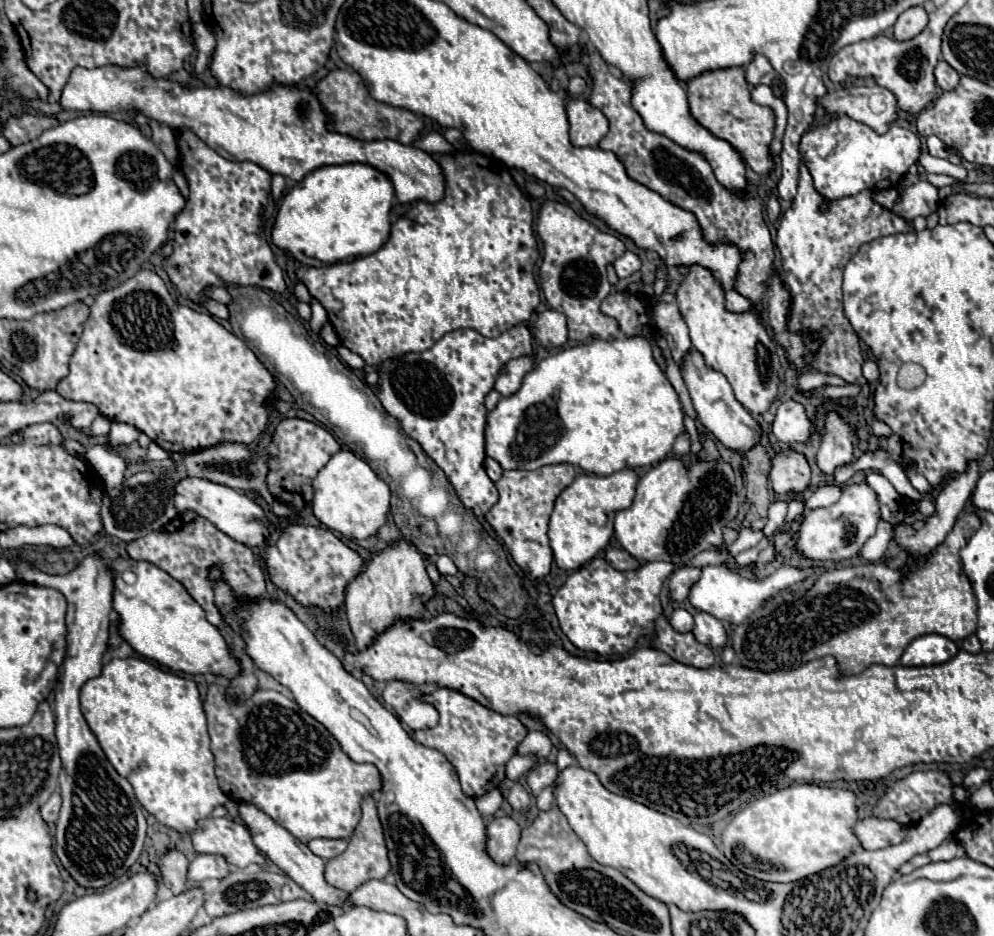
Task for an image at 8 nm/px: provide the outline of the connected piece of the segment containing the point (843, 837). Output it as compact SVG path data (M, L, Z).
M812 783L790 785L738 811L722 833L722 853L750 877L790 883L832 867L850 855L860 845L852 833L856 821L856 795L852 791Z

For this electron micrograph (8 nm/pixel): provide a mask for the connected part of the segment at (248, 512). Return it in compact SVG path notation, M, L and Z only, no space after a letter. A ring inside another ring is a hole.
M184 477L174 487L174 505L178 513L184 513L190 509L210 519L220 531L230 535L234 541L244 543L246 547L256 547L256 549L264 547L270 537L270 527L268 523L264 523L264 511L252 499L248 499L242 493L236 493L226 485L204 481L198 477Z

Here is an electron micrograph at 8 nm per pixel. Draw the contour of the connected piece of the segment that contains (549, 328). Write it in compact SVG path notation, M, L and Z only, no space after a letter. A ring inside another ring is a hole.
M546 309L546 311L538 313L536 323L534 323L534 331L536 331L534 337L544 347L560 347L568 339L566 317L558 311L552 311L552 309Z

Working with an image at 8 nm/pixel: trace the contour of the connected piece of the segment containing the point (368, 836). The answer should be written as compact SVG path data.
M368 795L362 801L362 819L348 841L348 849L342 855L338 855L326 863L326 881L330 885L350 893L350 891L358 889L360 885L364 885L366 881L384 879L388 871L390 871L390 861L388 861L388 849L384 845L384 831L382 831L378 813L376 813L376 803Z

